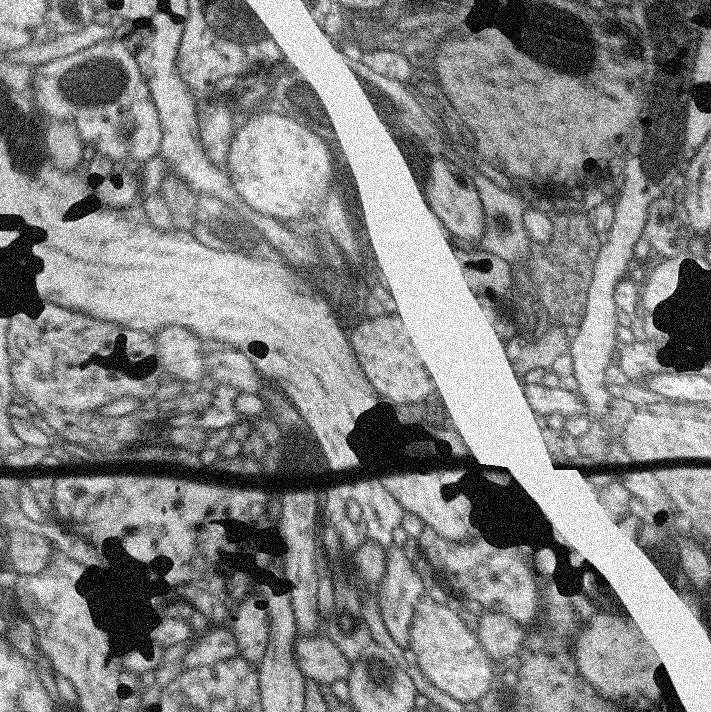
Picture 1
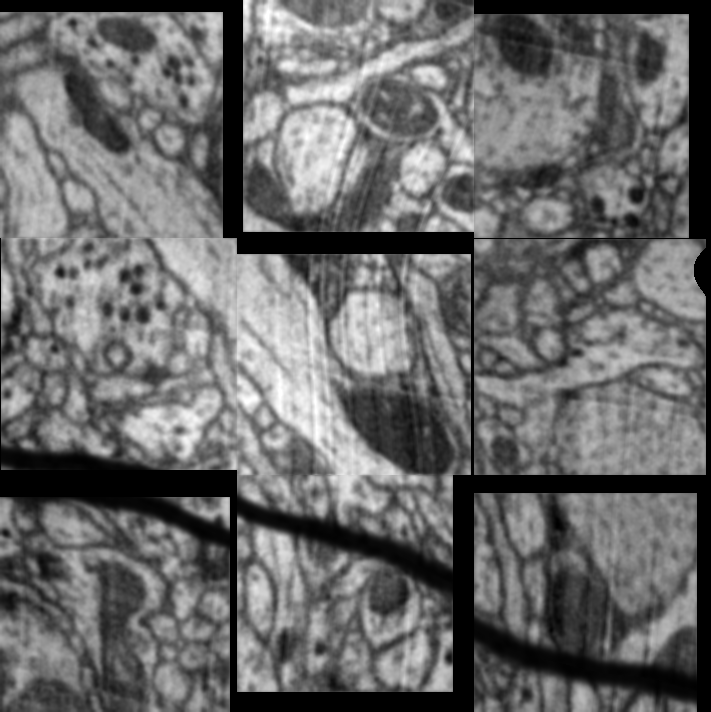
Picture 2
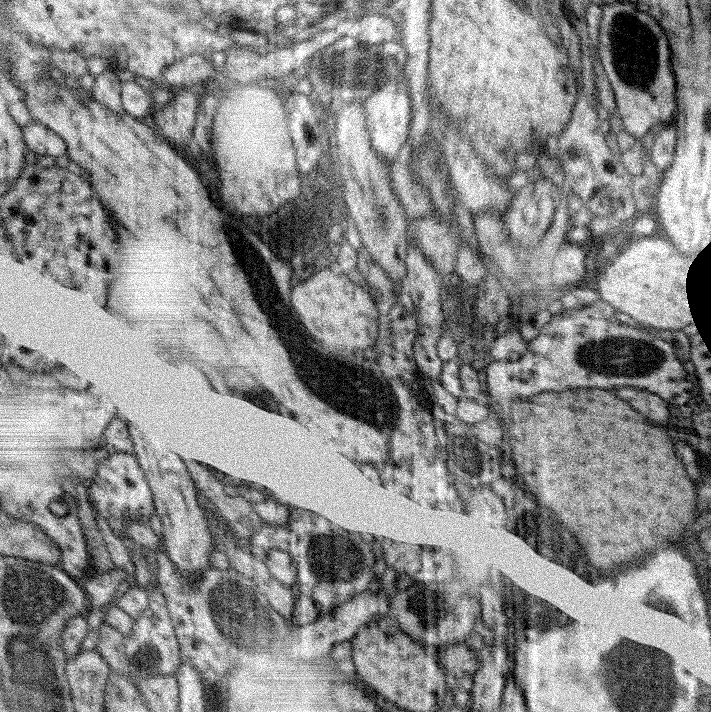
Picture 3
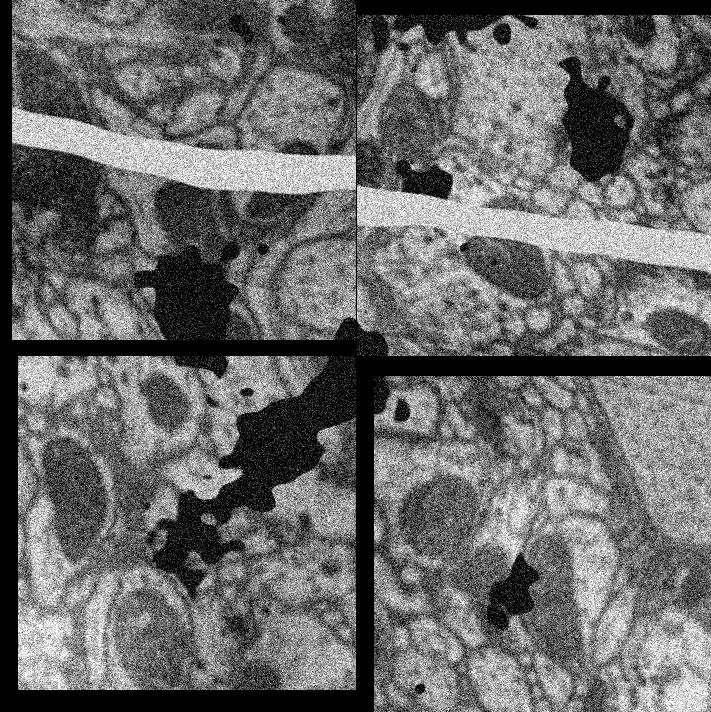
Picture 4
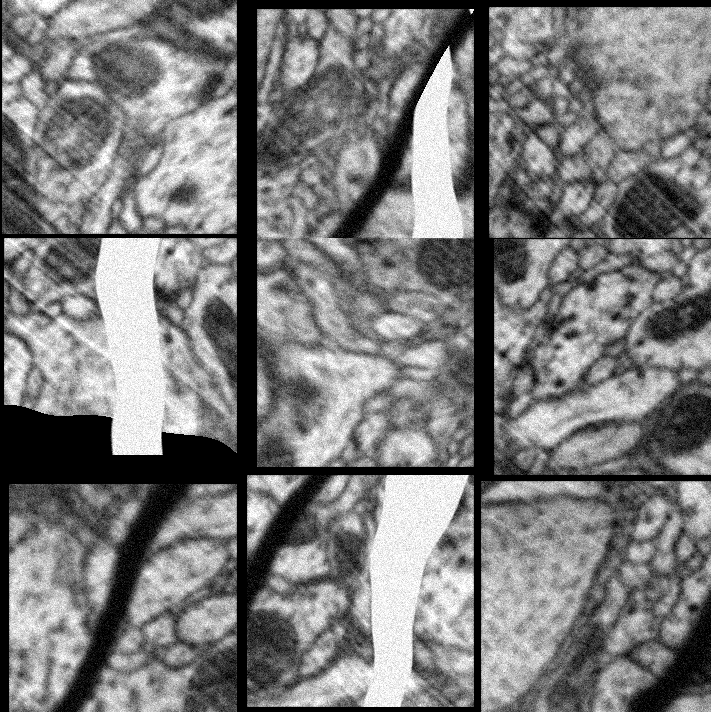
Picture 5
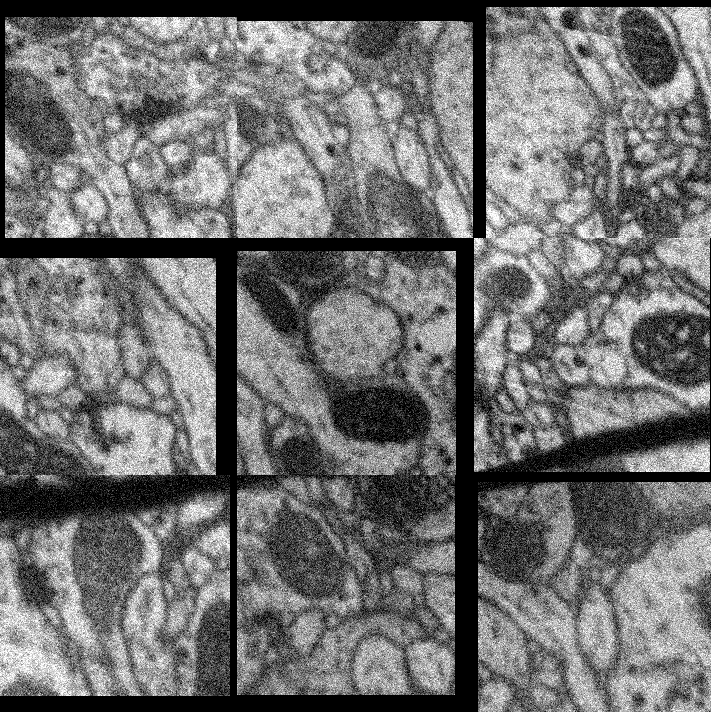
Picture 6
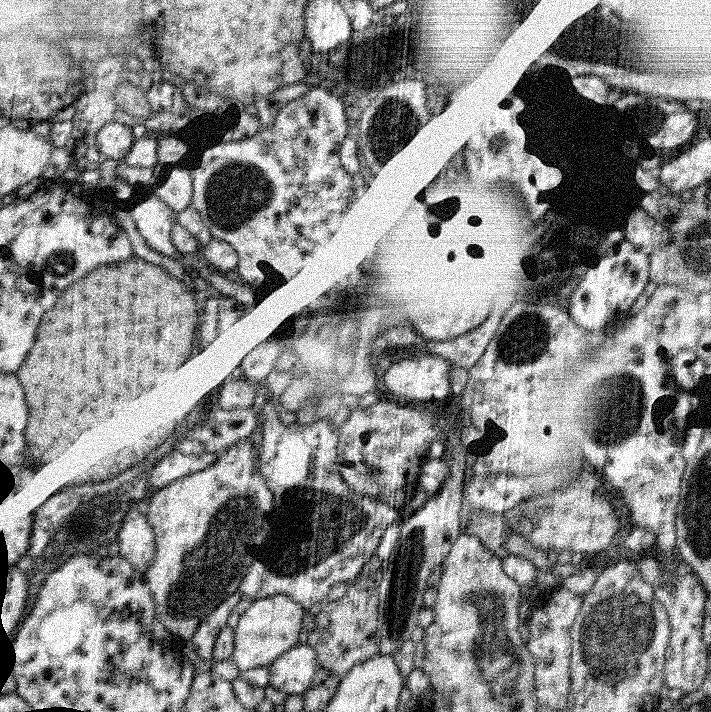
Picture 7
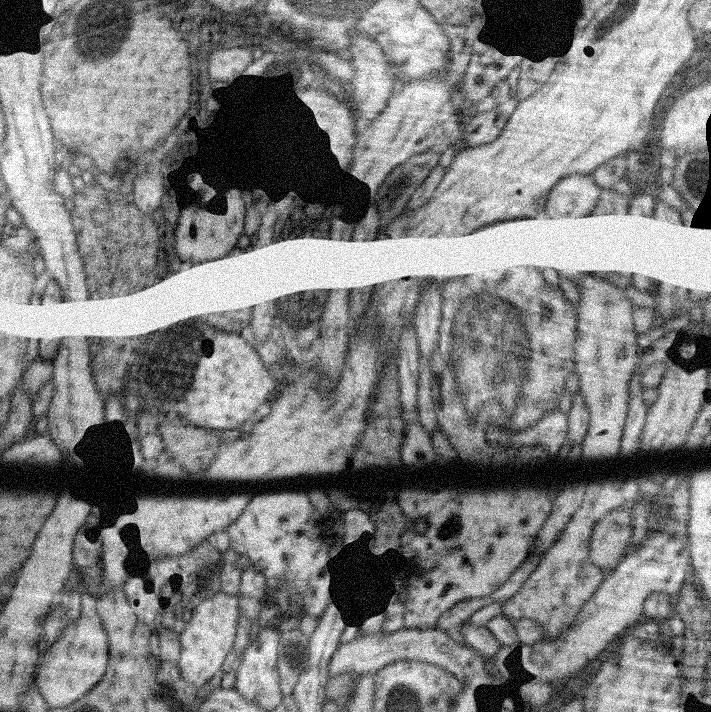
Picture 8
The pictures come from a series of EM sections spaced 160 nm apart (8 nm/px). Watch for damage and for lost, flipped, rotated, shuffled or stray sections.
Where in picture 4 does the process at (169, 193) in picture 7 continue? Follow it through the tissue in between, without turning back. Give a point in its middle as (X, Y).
(578, 214)

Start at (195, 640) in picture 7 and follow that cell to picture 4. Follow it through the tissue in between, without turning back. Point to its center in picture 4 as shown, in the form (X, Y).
(557, 685)

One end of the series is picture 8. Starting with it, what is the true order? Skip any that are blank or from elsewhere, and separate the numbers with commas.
8, 1, 2, 3, 6, 5, 4, 7

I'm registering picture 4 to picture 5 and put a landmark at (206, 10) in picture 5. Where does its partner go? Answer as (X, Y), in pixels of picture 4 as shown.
(69, 510)

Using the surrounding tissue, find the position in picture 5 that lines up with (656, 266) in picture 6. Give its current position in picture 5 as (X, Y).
(508, 201)

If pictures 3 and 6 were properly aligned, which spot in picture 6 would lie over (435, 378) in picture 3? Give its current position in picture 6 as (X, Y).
(501, 373)

